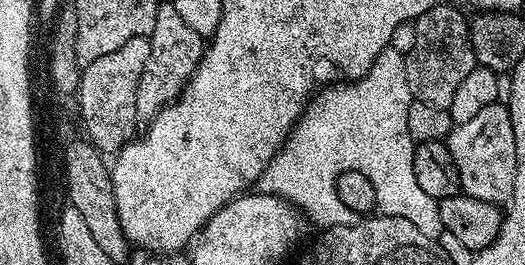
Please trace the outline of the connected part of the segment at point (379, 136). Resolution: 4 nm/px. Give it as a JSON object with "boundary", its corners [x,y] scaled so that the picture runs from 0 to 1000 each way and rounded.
{"boundary":[[[741,181],[730,189],[712,226],[697,287],[657,306],[653,317],[619,321],[581,400],[577,430],[556,483],[556,502],[543,521],[533,570],[518,592],[514,619],[499,649],[491,691],[493,728],[528,732],[530,743],[554,762],[575,796],[577,819],[592,849],[596,838],[598,849],[610,853],[608,860],[646,853],[651,826],[648,792],[640,781],[640,668],[661,642],[680,642],[705,679],[705,694],[712,694],[716,792],[722,804],[781,830],[781,845],[789,845],[789,860],[796,860],[804,891],[834,902],[840,932],[863,932],[869,917],[865,883],[848,872],[832,751],[811,740],[796,679],[789,679],[792,558],[775,479],[775,426],[781,423],[787,362],[781,347],[781,302],[773,287],[770,223],[771,208]]]}

